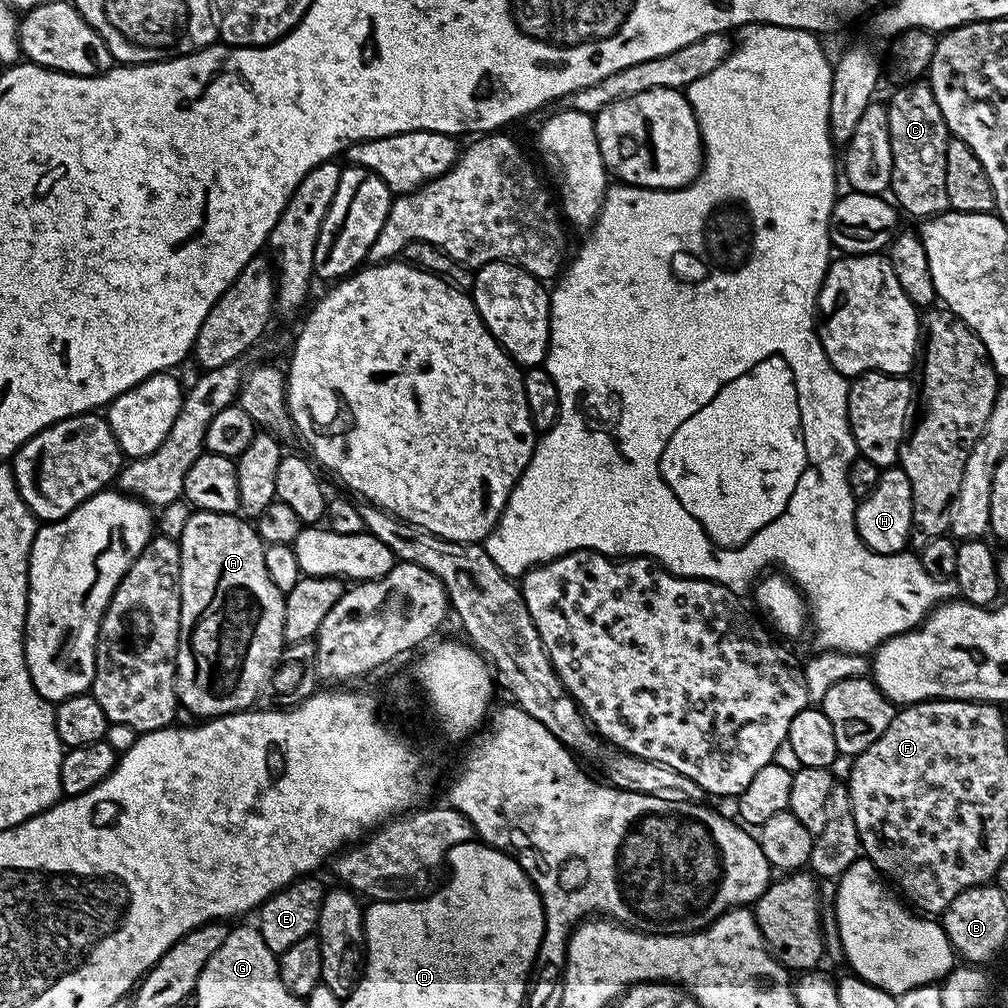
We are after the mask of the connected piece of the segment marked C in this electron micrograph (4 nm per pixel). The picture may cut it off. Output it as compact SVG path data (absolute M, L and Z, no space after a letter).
M927 79L899 85L895 91L886 100L892 155L891 195L896 195L895 203L912 216L939 216L949 211L946 198L946 150L950 139L948 127L942 118L942 110L938 110L934 90L928 85Z

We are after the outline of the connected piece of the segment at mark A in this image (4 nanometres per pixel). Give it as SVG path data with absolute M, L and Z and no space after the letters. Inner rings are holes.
M199 510L193 511L192 517L186 522L186 527L182 529L182 538L178 543L180 546L180 641L176 655L176 699L179 707L183 711L185 708L186 711L200 716L196 718L231 716L233 712L251 709L255 705L252 703L259 698L260 691L263 688L265 691L266 685L271 681L272 672L280 663L286 647L284 639L285 593L280 592L278 586L270 582L270 574L266 574L266 558L264 557L266 545L247 519L230 512L202 512Z

